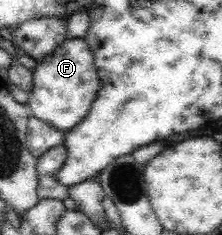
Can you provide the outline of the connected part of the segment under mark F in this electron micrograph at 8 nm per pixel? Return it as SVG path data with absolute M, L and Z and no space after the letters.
M72 37L62 40L48 55L35 61L35 66L30 70L30 89L25 105L35 118L65 132L73 128L74 124L77 124L87 114L98 89L98 76L95 72L91 51L87 48L83 38Z

